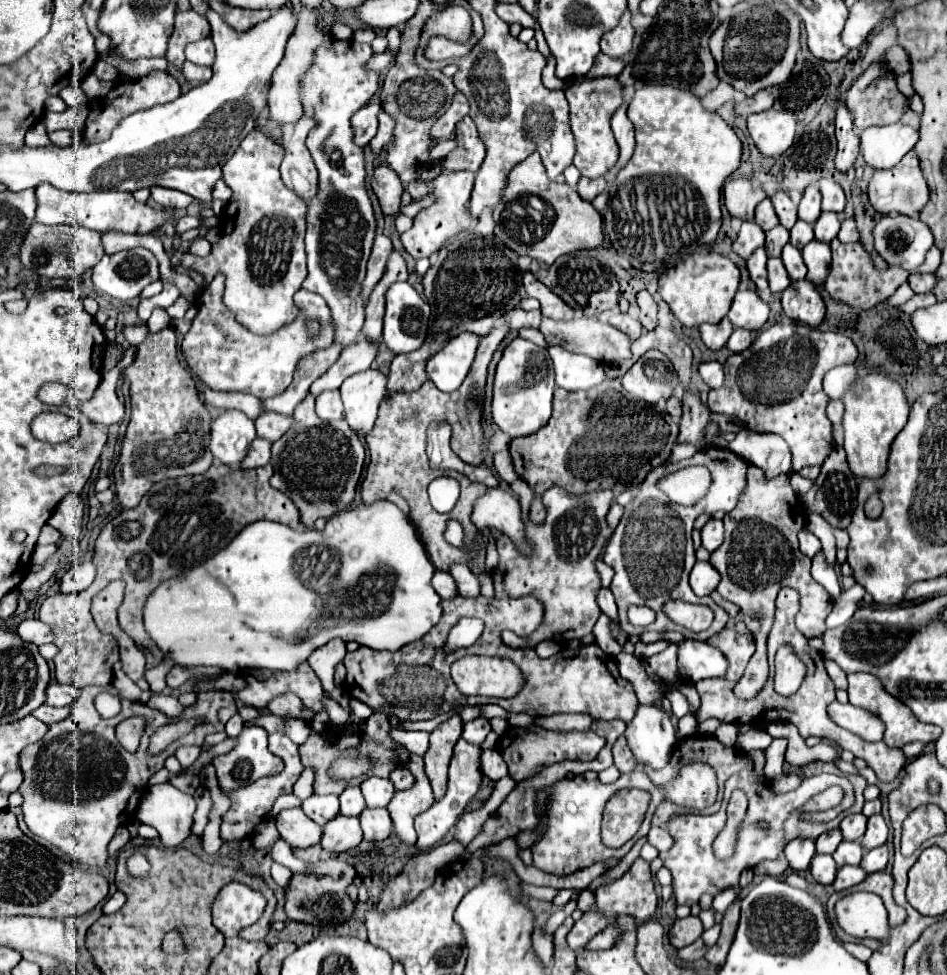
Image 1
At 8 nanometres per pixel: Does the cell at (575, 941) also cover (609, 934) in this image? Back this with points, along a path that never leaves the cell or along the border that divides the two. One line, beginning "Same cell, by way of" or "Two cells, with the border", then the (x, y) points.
Two cells, with the border (585, 949), (590, 940), (592, 940), (599, 932), (601, 932), (607, 927), (612, 926)

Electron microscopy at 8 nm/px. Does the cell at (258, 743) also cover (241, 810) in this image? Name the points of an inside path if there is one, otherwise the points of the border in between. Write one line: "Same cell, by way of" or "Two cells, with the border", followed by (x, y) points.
Two cells, with the border (229, 796), (236, 790), (249, 786), (260, 778), (282, 772), (284, 767), (283, 760), (275, 756), (268, 748), (269, 735)

